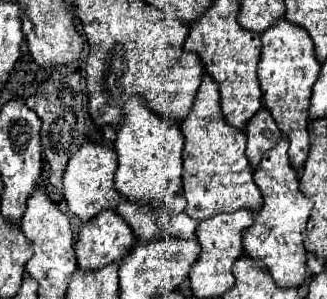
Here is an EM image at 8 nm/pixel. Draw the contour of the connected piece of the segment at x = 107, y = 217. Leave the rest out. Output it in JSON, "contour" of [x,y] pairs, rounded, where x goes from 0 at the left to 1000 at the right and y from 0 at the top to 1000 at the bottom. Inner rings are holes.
{"contour":[[[346,696],[303,709],[254,749],[235,789],[229,849],[242,896],[297,903],[321,883],[364,876],[413,823],[419,796],[401,756],[358,722]]]}

